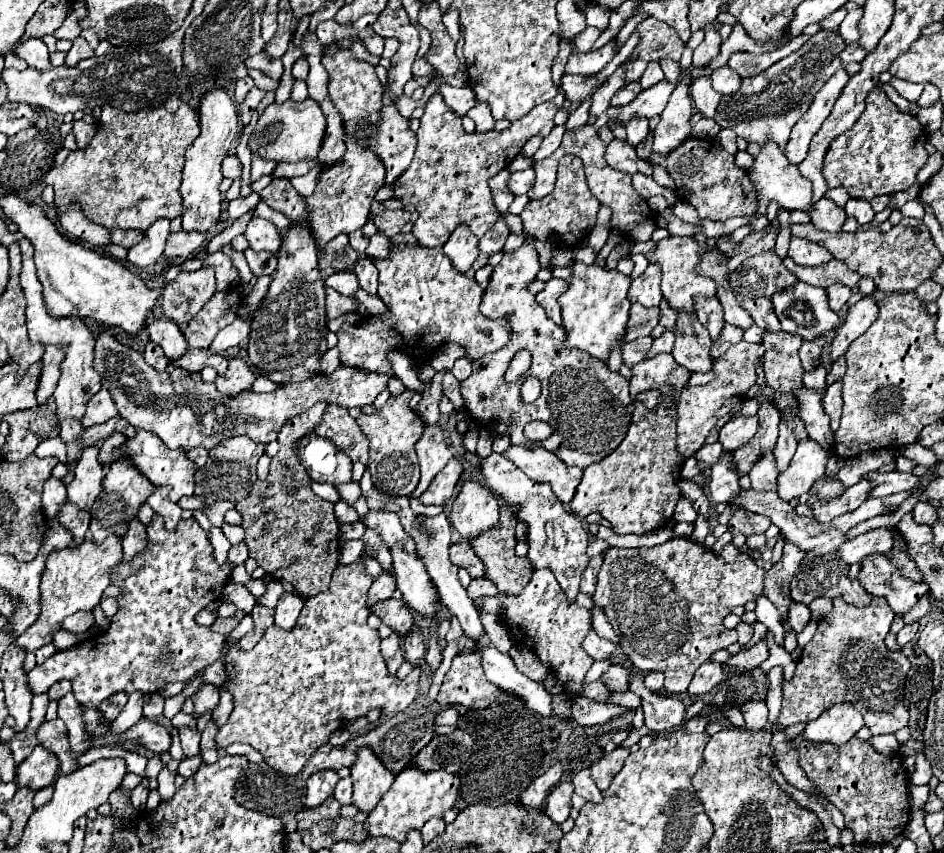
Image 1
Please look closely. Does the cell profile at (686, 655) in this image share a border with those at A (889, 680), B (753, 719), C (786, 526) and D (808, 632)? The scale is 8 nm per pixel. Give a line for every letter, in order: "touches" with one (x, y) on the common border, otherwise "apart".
A: apart
B: apart
C: apart
D: apart

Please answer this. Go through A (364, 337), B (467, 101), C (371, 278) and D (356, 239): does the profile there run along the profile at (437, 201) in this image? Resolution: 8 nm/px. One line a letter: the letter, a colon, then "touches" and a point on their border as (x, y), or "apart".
A: touches (429, 247)
B: touches (447, 104)
C: apart
D: apart

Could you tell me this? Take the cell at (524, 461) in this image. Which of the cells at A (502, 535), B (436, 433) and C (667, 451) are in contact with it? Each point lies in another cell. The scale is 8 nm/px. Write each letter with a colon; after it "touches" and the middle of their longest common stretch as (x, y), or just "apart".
A: apart
B: apart
C: touches (576, 488)

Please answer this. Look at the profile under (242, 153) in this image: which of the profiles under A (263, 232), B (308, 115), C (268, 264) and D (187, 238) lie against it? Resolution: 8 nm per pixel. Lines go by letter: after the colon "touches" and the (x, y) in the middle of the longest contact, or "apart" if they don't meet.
A: apart
B: touches (251, 134)
C: apart
D: apart

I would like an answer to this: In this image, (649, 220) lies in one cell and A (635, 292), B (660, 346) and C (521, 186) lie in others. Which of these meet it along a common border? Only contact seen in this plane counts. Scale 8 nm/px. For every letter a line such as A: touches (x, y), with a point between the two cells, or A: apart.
A: apart
B: apart
C: touches (534, 180)

